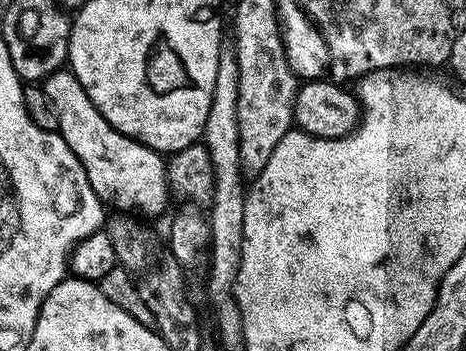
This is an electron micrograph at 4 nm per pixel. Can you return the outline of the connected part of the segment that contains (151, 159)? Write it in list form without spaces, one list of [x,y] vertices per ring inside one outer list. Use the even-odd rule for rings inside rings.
[[[62,67],[46,77],[43,88],[47,99],[51,99],[55,106],[55,116],[59,118],[57,132],[79,159],[87,175],[87,183],[91,183],[99,200],[106,206],[114,205],[114,210],[130,215],[140,215],[145,219],[159,216],[165,204],[171,201],[169,180],[165,174],[166,158],[143,143],[115,131],[115,127],[99,115],[99,107],[91,103],[91,95],[83,91],[83,83],[79,83],[77,76],[68,68]]]

